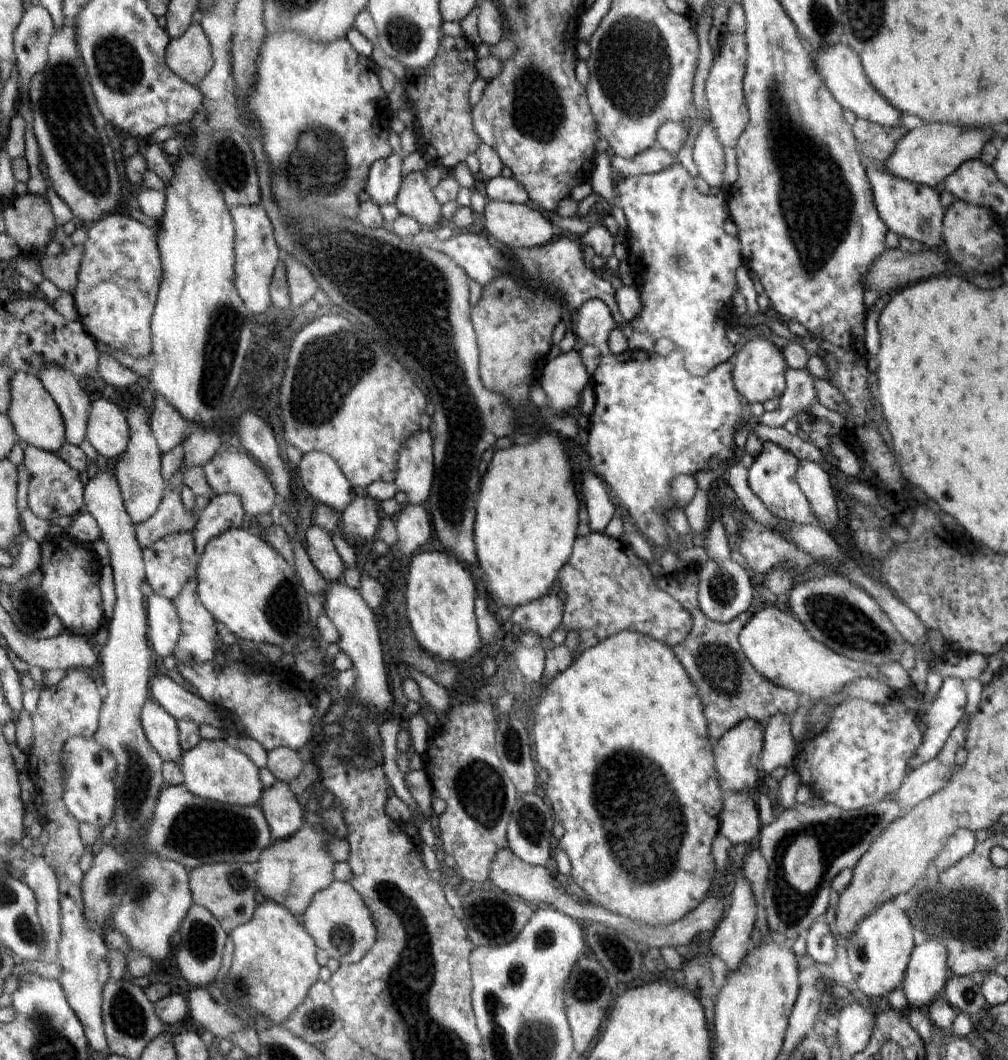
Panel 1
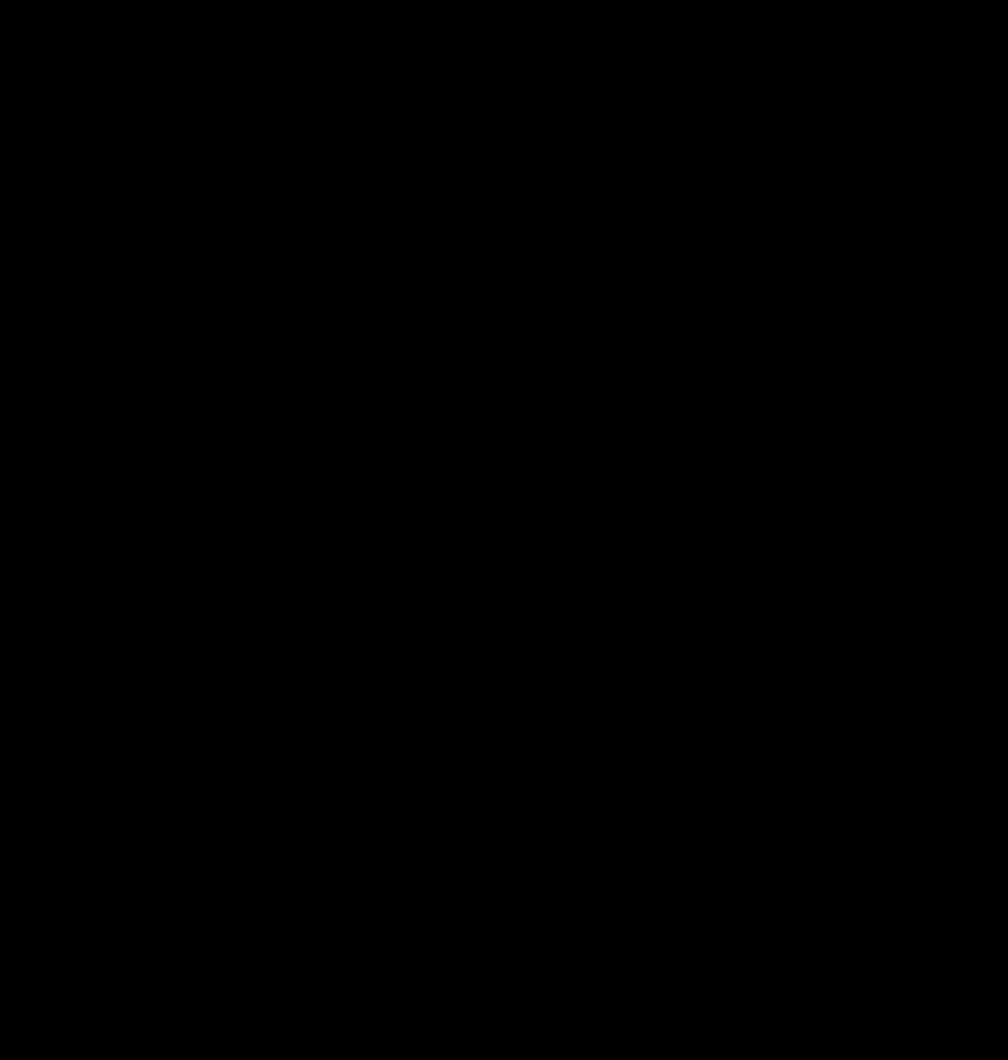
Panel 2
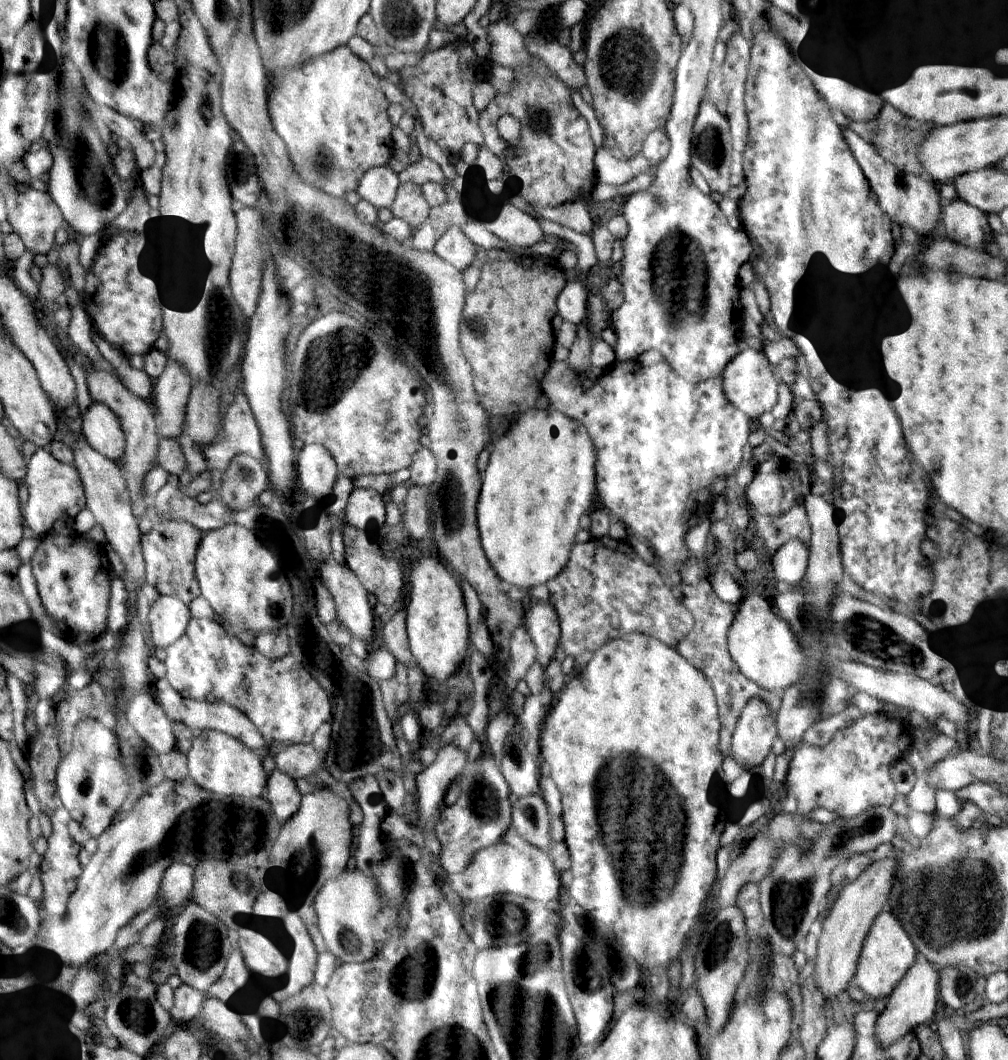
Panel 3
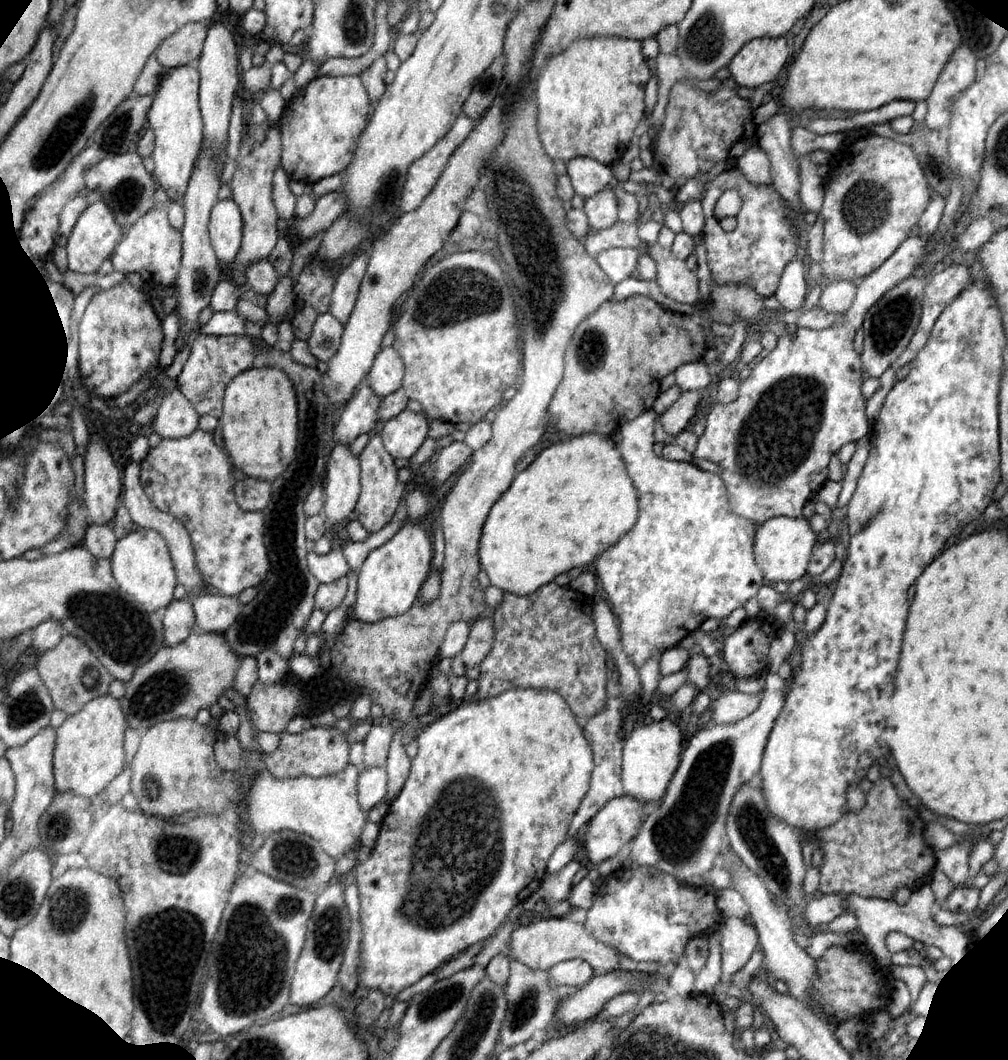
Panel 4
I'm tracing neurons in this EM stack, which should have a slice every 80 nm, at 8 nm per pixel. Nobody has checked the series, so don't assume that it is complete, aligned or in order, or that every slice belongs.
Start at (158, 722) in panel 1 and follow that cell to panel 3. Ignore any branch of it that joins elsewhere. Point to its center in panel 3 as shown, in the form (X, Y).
(149, 721)

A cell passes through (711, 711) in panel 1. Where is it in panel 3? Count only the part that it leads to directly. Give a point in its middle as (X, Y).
(706, 647)

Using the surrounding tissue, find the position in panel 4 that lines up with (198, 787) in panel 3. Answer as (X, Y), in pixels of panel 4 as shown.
(107, 574)

